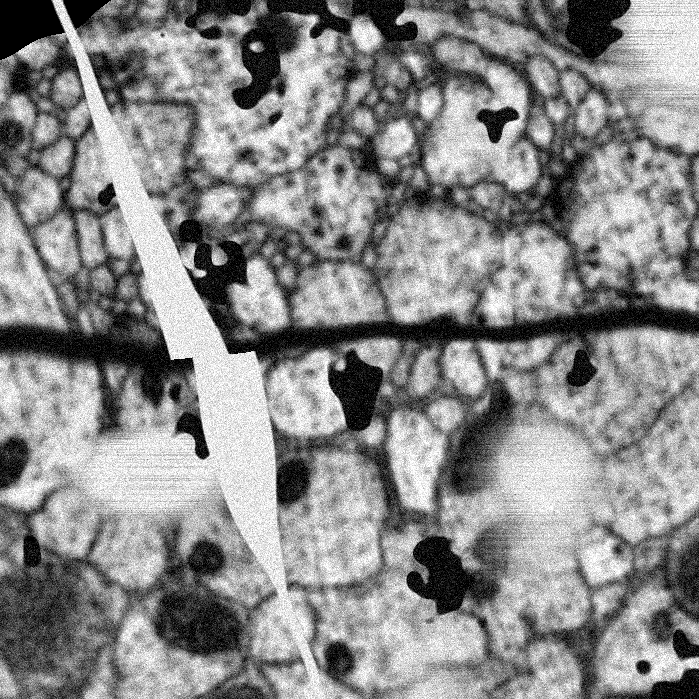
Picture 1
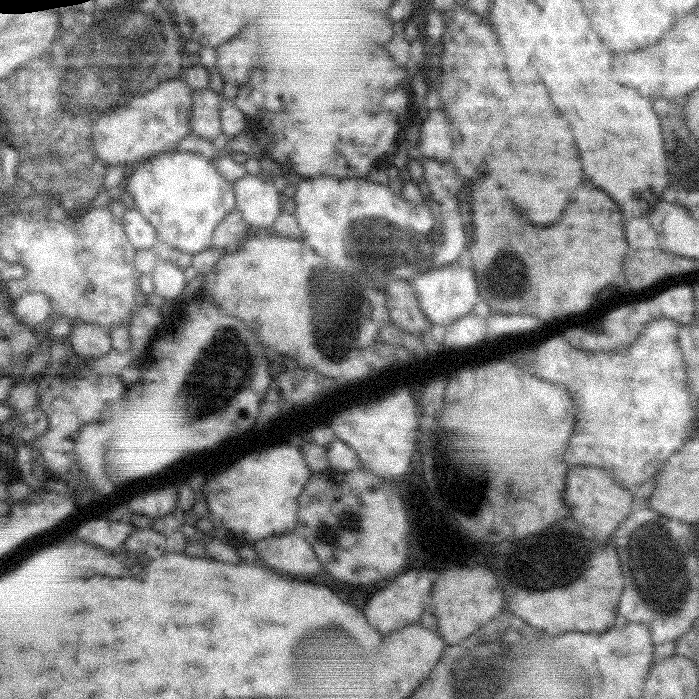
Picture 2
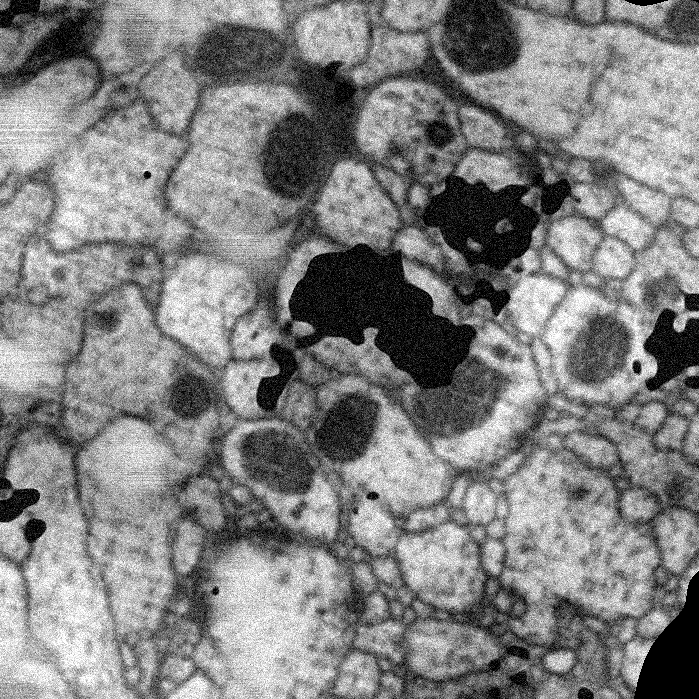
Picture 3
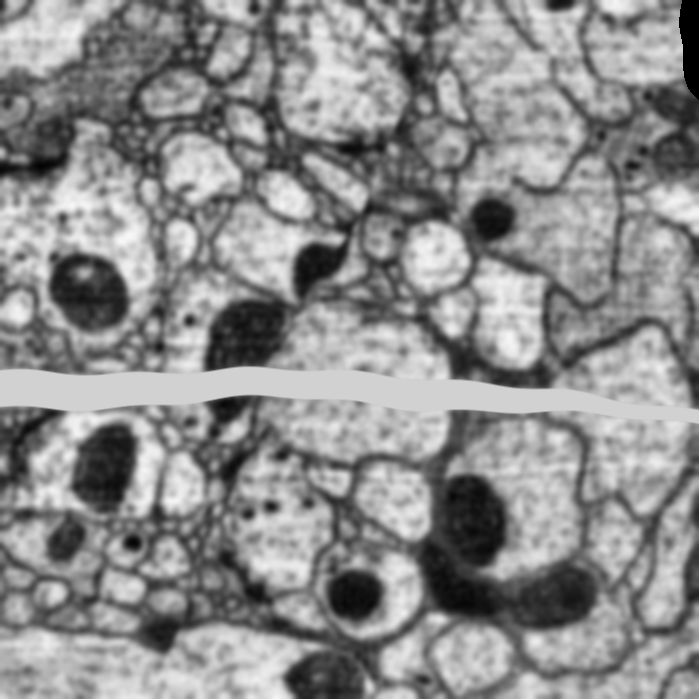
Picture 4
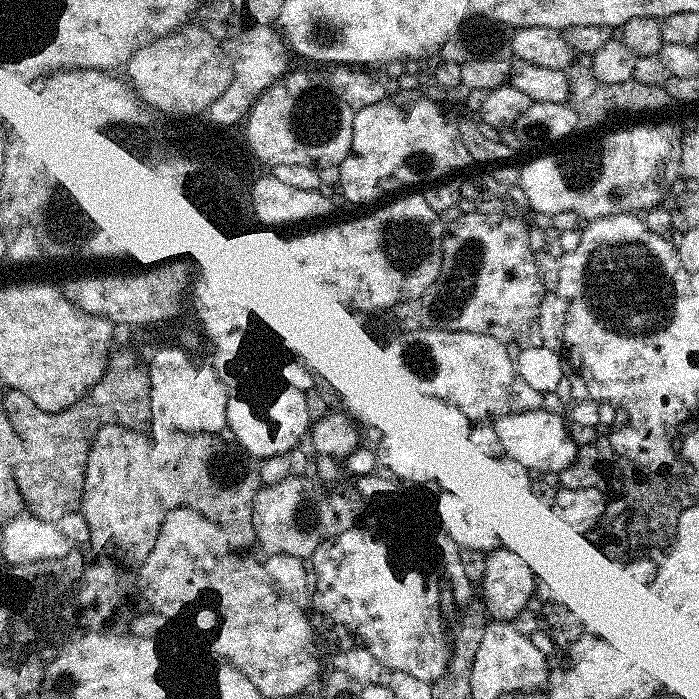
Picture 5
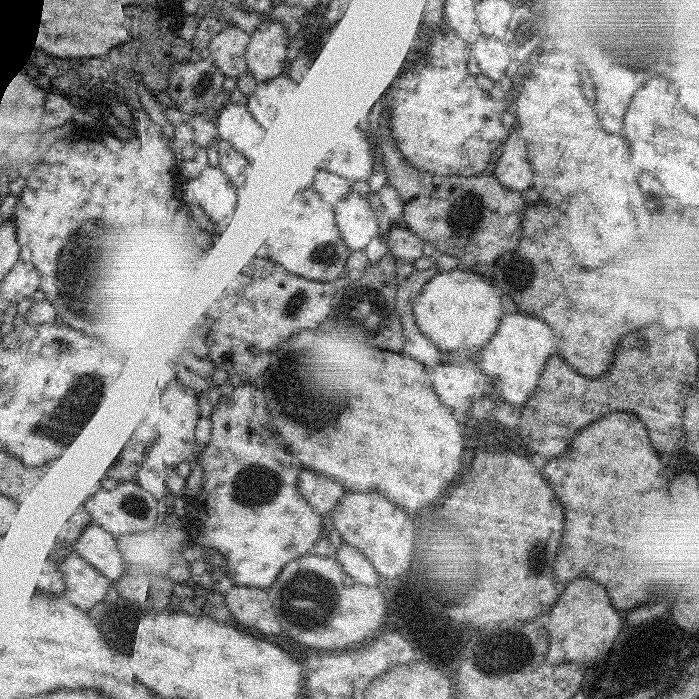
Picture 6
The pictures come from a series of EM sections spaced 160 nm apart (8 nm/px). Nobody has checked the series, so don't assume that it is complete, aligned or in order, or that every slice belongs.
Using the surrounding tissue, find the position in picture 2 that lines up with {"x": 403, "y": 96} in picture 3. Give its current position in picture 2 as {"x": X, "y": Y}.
{"x": 379, "y": 574}

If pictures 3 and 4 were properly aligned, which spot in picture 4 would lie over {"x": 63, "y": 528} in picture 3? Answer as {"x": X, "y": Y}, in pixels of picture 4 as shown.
{"x": 569, "y": 65}

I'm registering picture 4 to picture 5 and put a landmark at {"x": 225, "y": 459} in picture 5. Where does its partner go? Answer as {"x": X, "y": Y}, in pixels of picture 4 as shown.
{"x": 493, "y": 227}

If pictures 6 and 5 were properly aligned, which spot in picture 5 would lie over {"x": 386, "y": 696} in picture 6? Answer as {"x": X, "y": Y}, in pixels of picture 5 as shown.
{"x": 204, "y": 54}

